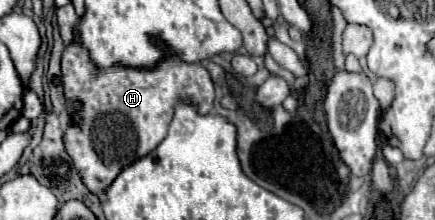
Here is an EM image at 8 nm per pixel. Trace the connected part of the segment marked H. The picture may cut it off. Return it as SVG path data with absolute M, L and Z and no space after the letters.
M80 42L68 44L62 54L64 96L82 102L82 124L74 126L70 122L64 132L66 150L82 182L98 196L112 184L122 166L146 156L160 144L166 136L178 98L188 96L202 114L212 110L216 90L210 72L200 62L186 62L178 54L172 54L164 42L160 44L160 50L168 52L168 56L152 70L118 64L98 68L90 58L88 48Z

